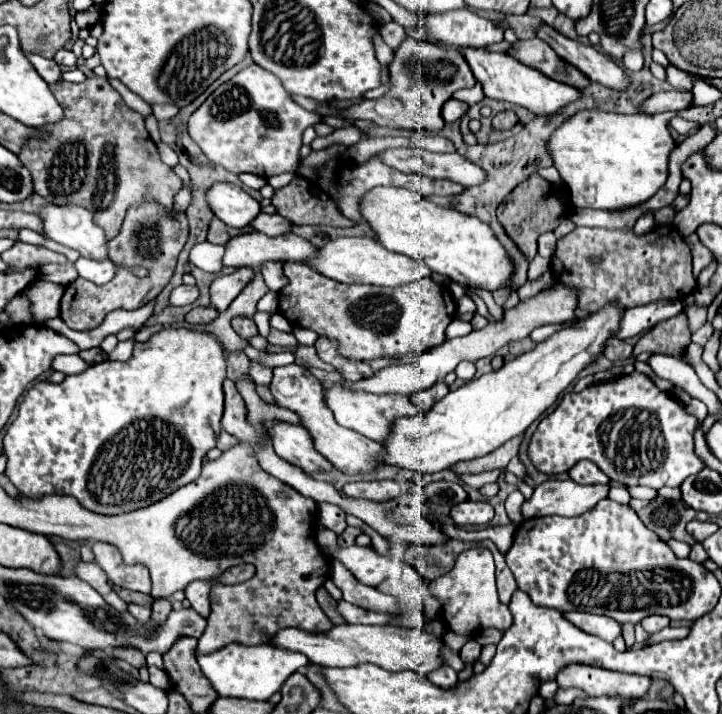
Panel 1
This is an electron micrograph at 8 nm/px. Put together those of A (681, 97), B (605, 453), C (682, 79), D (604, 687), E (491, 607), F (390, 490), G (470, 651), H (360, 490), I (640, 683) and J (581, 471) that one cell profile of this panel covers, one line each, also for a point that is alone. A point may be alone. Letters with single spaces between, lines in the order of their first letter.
A
B
C
D I
E
F H
G
J

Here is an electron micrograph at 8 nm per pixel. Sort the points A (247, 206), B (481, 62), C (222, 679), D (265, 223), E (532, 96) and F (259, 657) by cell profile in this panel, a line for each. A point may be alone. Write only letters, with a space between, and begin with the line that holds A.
A
B E
C F
D

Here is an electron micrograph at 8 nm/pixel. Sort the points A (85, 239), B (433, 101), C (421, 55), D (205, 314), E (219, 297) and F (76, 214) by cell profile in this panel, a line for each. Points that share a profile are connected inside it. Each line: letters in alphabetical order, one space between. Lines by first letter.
A F
B C
D
E

